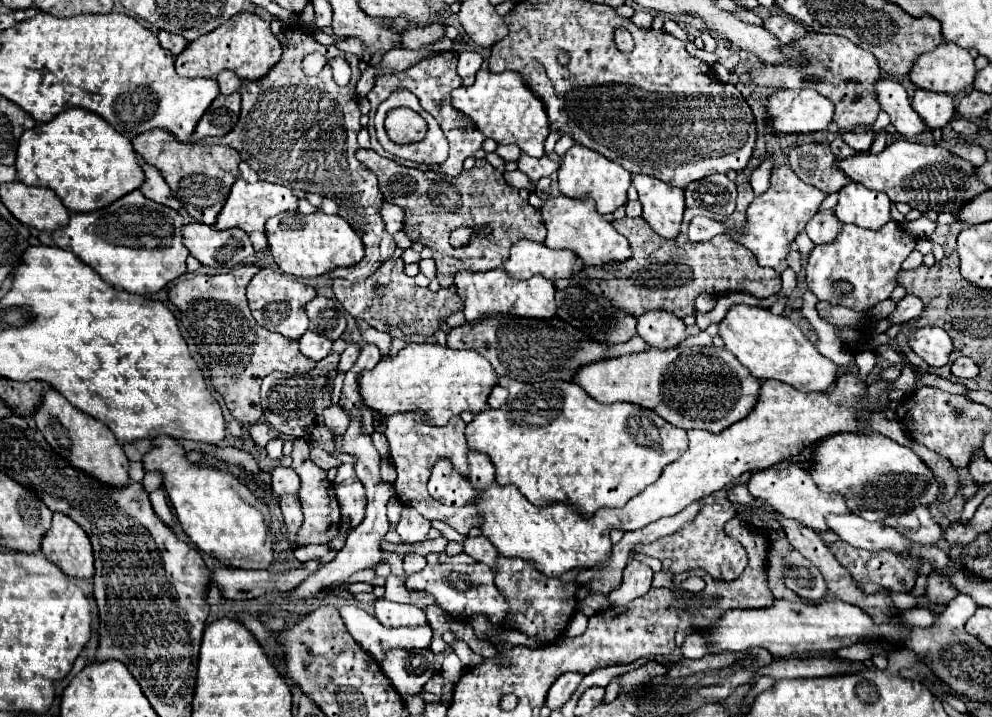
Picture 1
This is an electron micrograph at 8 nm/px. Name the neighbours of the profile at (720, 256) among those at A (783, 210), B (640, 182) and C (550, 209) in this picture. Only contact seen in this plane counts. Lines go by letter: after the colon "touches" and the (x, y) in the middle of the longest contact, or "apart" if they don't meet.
A: touches (737, 243)
B: touches (660, 235)
C: touches (628, 244)

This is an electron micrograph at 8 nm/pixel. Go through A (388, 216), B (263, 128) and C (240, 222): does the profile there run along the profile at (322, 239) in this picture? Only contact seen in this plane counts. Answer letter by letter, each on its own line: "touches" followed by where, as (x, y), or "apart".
A: apart
B: touches (352, 228)
C: touches (268, 219)

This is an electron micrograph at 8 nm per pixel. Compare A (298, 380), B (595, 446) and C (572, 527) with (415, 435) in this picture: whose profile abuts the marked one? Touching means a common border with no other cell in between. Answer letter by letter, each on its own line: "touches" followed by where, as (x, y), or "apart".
A: apart
B: touches (479, 452)
C: touches (465, 479)

